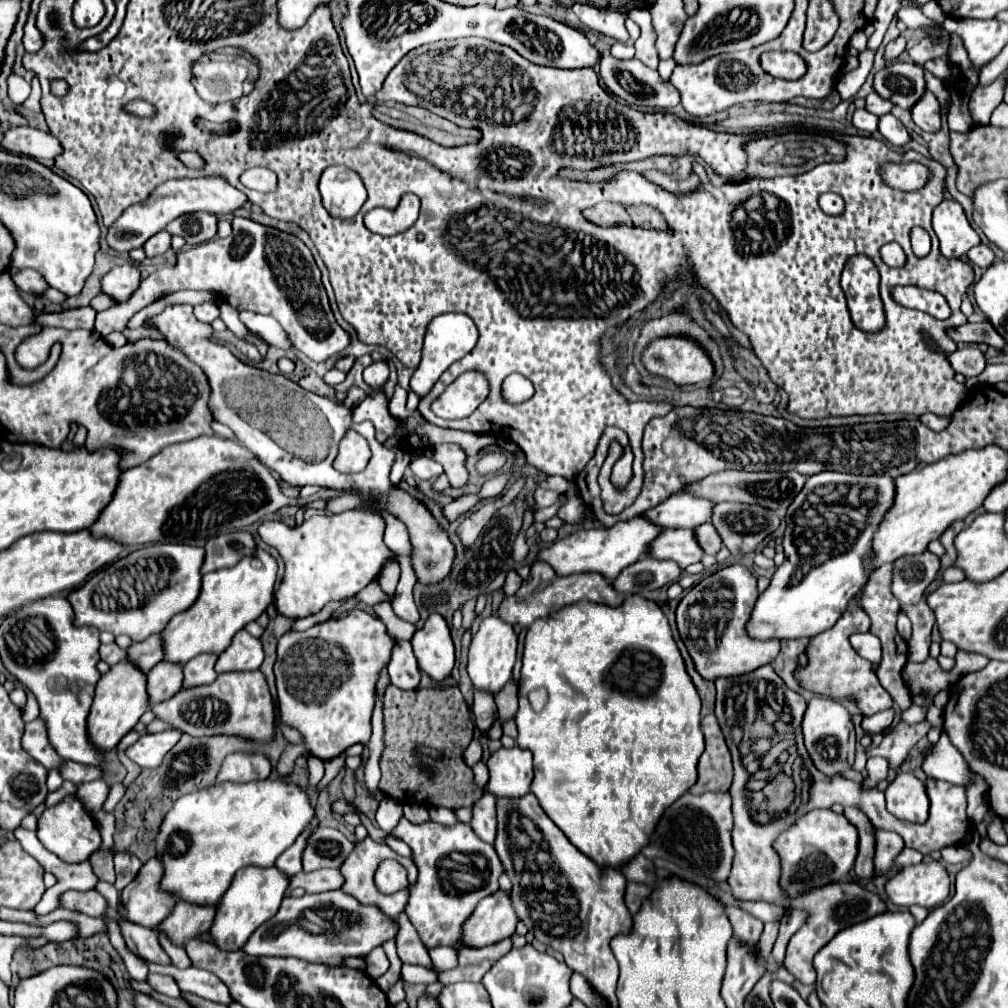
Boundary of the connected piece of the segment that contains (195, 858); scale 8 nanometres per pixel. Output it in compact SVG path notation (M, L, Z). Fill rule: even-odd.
M265 779L251 783L215 783L205 787L203 791L195 791L183 795L175 801L171 811L165 815L159 833L155 837L155 849L167 849L167 855L159 855L163 865L161 891L173 893L177 901L197 903L197 905L215 905L221 895L227 891L233 875L241 867L273 867L275 859L293 845L297 835L311 823L315 817L315 809L309 805L307 793L293 783L283 779ZM277 805L287 813L269 813L269 809L277 809Z

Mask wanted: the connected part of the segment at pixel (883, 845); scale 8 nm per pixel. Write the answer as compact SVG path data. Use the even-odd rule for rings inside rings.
M877 831L877 849L875 849L875 875L885 873L885 865L891 865L893 859L903 849L903 839L891 831Z

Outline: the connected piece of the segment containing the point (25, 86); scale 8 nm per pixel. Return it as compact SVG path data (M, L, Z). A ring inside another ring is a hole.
M19 75L9 77L9 99L13 103L21 105L29 97L29 93L31 93L31 85L23 77L19 77Z

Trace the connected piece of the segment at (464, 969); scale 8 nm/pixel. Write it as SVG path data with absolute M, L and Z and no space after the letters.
M503 939L501 943L481 947L481 949L461 947L459 965L451 971L439 973L439 981L445 985L457 983L457 981L481 981L485 971L489 971L491 965L509 951L511 951L511 939Z

